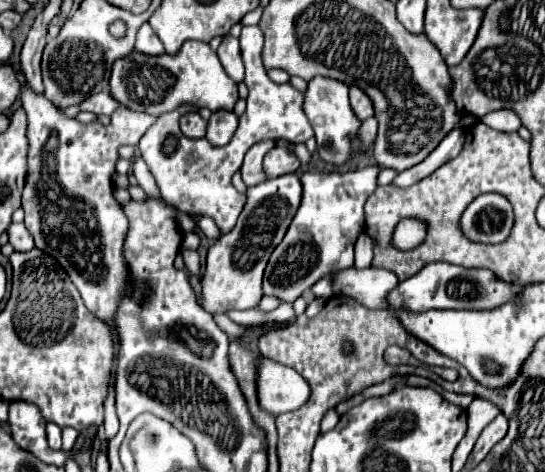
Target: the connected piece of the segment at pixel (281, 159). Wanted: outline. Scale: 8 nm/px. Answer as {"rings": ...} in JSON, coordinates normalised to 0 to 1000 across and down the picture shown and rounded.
{"rings":[[[499,314],[488,331],[484,331],[484,364],[488,364],[488,377],[506,377],[506,373],[517,373],[517,369],[532,369],[532,364],[543,364],[550,356],[550,339],[525,322],[525,314]]]}

